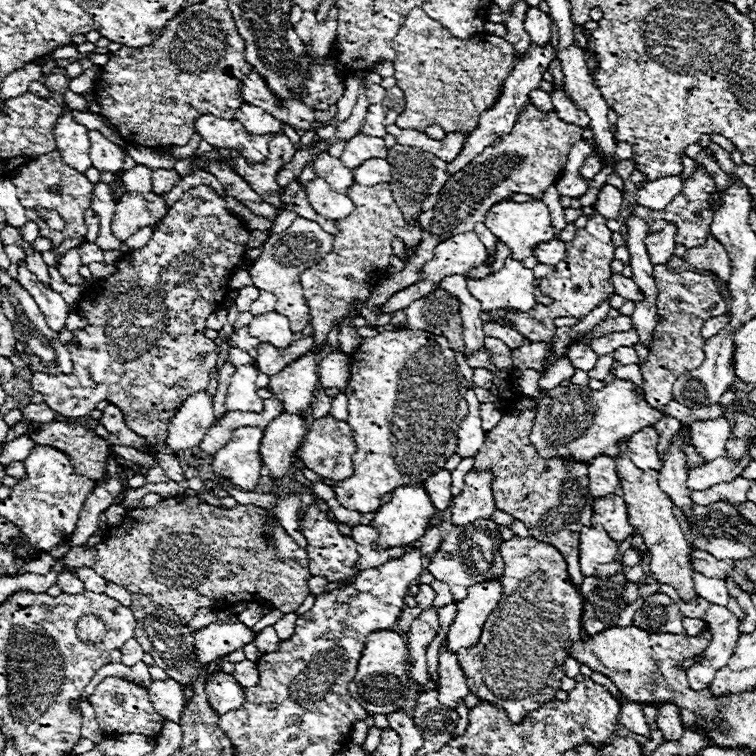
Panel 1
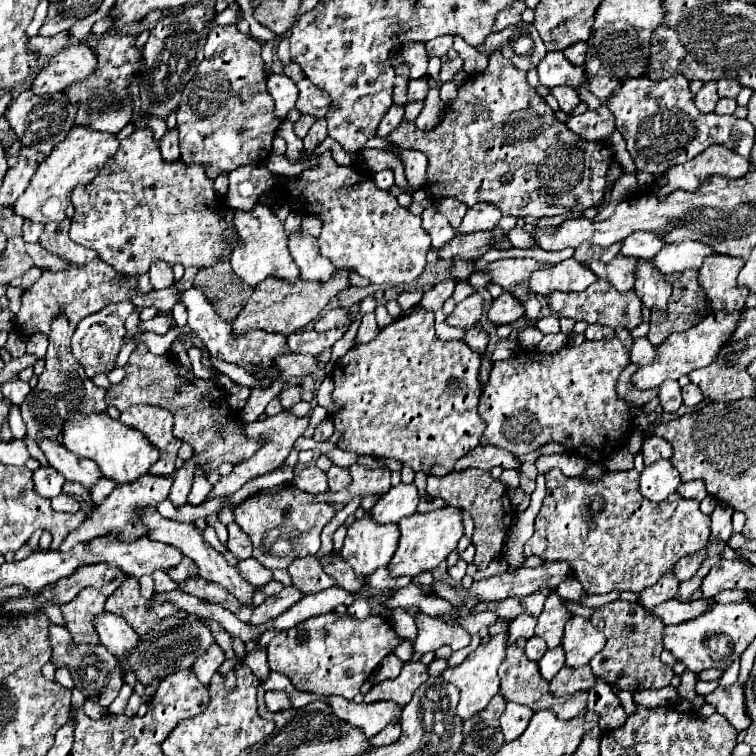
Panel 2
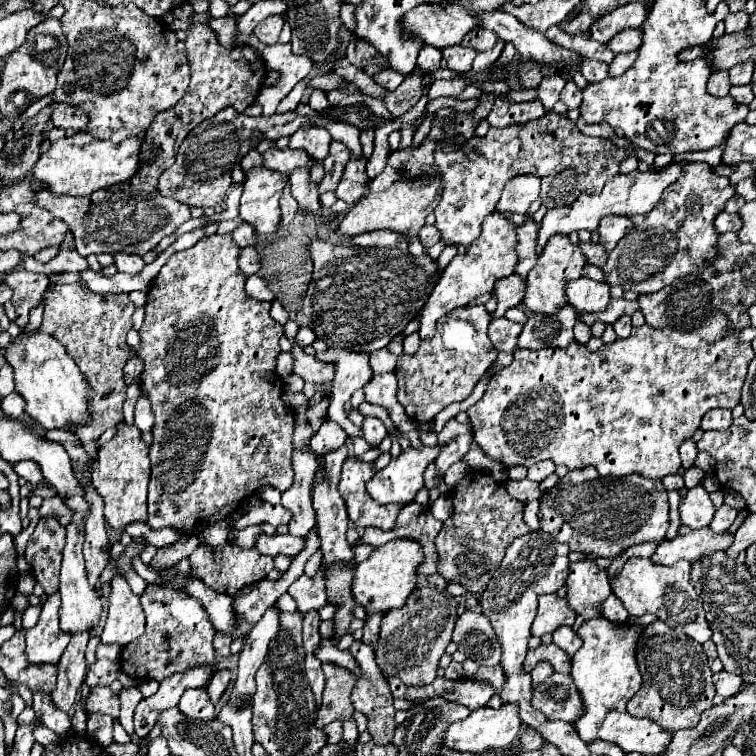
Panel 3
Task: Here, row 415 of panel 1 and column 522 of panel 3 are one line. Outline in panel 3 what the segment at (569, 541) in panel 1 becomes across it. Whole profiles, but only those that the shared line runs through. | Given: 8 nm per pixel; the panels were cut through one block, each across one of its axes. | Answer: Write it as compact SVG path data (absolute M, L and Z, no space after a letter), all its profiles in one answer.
M478 470L468 474L466 486L454 490L452 502L454 512L442 524L436 538L436 548L440 554L438 574L448 582L464 584L470 592L482 592L492 574L498 570L510 542L528 532L528 526L522 520L524 504L512 498L504 484L496 484L490 474Z

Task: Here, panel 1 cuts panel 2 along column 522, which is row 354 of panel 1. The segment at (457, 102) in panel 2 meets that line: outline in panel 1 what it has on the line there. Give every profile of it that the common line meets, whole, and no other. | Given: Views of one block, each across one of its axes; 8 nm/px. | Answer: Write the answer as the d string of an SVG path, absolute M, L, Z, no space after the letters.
M198 186L198 188L190 188L188 192L184 192L182 198L168 210L166 218L164 218L162 222L156 224L156 228L154 228L154 232L152 232L148 244L142 246L142 248L136 248L134 252L130 252L132 258L128 258L126 264L116 264L116 274L112 274L112 276L106 278L106 280L94 282L94 286L92 286L90 290L84 292L84 296L82 296L82 300L80 300L80 304L78 304L78 314L84 316L84 318L88 320L88 326L86 326L84 330L74 332L74 338L80 342L80 348L76 348L76 346L66 346L66 348L70 350L72 358L74 358L74 372L68 374L68 376L66 376L66 374L42 374L42 372L36 372L34 378L32 378L32 390L34 390L34 392L40 392L40 394L44 396L44 402L46 402L54 412L58 412L58 414L62 414L62 416L66 416L66 418L82 418L82 416L88 416L100 400L108 400L110 404L114 404L114 406L118 406L118 408L122 410L124 420L126 420L126 426L128 426L132 432L136 432L138 436L146 438L148 444L162 444L162 442L166 440L166 436L168 436L168 422L170 422L170 418L174 416L174 412L178 412L178 408L182 406L182 402L184 402L188 396L206 390L208 384L210 384L210 380L212 380L210 372L212 372L212 368L216 366L216 360L218 360L218 346L216 346L210 338L204 336L204 322L206 322L206 318L208 318L214 310L218 310L218 308L224 304L226 294L228 294L228 292L226 292L226 290L228 290L228 280L230 280L230 276L232 276L232 270L234 270L234 268L238 266L238 262L242 262L244 256L246 256L248 238L250 238L250 232L246 230L246 226L244 226L236 216L232 216L232 214L226 210L224 200L218 198L218 196L214 194L212 188L208 188L208 186Z

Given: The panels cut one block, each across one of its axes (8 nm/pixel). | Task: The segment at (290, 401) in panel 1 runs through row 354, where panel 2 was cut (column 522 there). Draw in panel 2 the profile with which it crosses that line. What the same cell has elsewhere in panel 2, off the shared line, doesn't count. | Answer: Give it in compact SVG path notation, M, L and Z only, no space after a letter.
M502 292L498 300L494 300L492 308L488 310L488 318L500 326L500 324L510 324L510 322L516 322L520 316L524 316L524 306L522 302L512 296L510 292Z

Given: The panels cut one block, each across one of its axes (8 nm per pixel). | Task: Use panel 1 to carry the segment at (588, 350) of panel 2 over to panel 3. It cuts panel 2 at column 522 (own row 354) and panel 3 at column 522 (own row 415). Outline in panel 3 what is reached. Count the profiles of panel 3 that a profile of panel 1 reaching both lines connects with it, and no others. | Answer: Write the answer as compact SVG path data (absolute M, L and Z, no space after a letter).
M716 312L700 330L676 332L644 324L632 328L628 338L604 344L596 352L588 352L578 342L566 348L516 350L512 364L492 376L484 396L466 412L474 440L486 456L502 462L506 468L530 468L538 460L552 460L570 470L594 466L602 476L628 476L636 472L660 480L678 472L678 446L682 438L694 434L708 410L732 410L740 402L740 390L754 350L748 342L740 344L736 334L728 330L726 316Z

